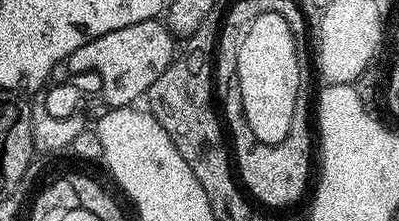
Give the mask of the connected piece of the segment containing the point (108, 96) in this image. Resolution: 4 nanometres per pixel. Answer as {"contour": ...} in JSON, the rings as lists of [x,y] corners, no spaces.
{"contour":[[[155,18],[126,25],[126,29],[114,29],[114,33],[102,33],[102,37],[86,41],[82,49],[74,49],[67,61],[72,75],[87,71],[98,73],[102,81],[102,99],[109,108],[130,107],[147,96],[150,85],[166,73],[177,54],[177,36],[173,35],[167,22]]]}

